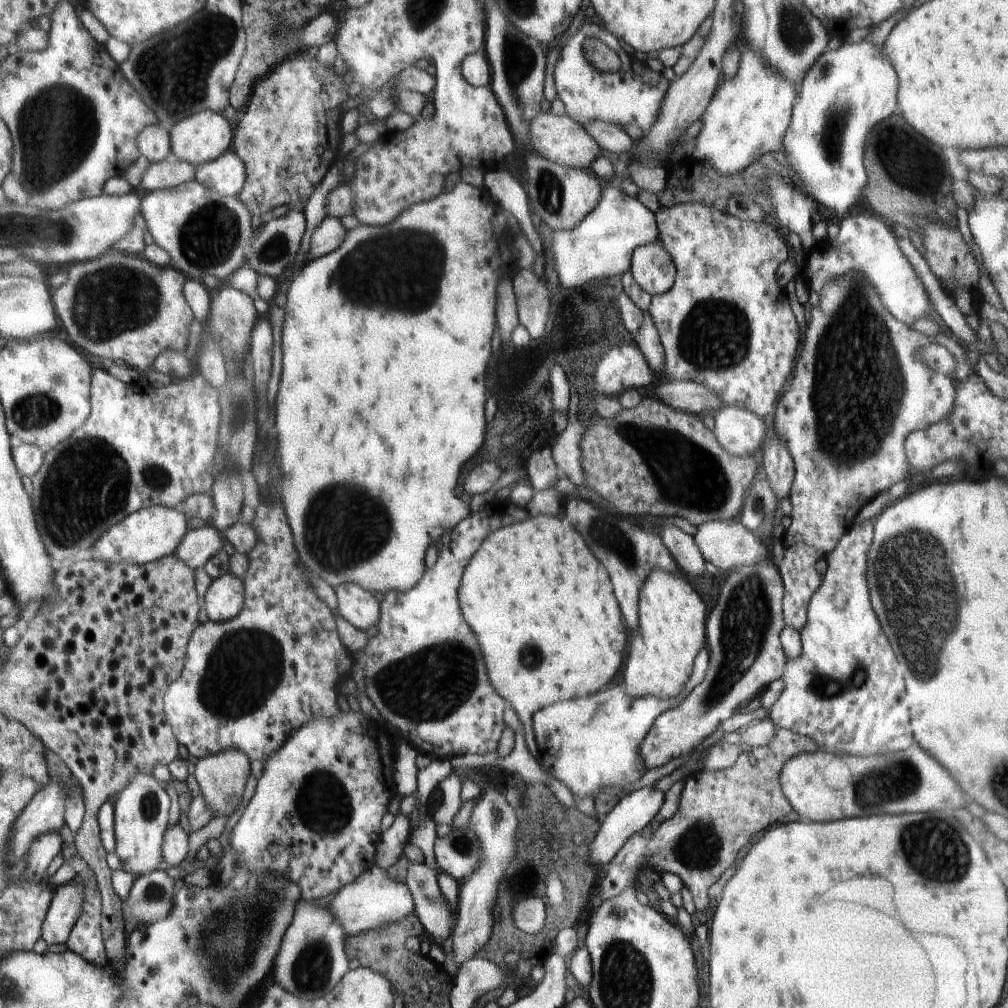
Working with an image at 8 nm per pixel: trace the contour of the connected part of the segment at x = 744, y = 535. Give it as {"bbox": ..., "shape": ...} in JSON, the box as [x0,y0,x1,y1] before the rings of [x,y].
{"bbox":[693,520,772,573],"shape":[[[740,520],[725,522],[709,521],[700,524],[696,528],[696,534],[694,534],[693,538],[696,546],[700,548],[704,560],[714,564],[716,568],[724,570],[724,572],[731,573],[738,568],[756,566],[758,562],[762,564],[764,560],[768,562],[772,559],[761,538],[756,536],[751,527],[746,528],[742,526]]]}

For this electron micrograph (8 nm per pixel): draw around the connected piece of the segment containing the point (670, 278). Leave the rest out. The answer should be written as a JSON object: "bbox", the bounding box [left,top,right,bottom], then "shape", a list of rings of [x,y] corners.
{"bbox":[629,240,676,297],"shape":[[[658,240],[652,245],[641,245],[635,251],[629,272],[636,281],[636,287],[654,297],[672,289],[676,274],[673,261],[667,248]]]}

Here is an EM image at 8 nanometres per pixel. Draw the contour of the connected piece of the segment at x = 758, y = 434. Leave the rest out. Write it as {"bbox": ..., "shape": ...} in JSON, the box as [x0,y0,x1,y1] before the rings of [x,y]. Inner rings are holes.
{"bbox":[713,405,766,456],"shape":[[[726,405],[713,414],[714,435],[728,454],[750,456],[760,450],[766,438],[766,426],[754,412]]]}

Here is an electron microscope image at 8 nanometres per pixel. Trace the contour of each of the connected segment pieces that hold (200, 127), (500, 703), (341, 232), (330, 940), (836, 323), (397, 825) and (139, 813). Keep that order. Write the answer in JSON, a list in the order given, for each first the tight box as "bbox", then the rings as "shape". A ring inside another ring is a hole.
[{"bbox":[168,110,233,166],"shape":[[[208,110],[182,118],[168,132],[177,159],[194,166],[216,160],[232,144],[233,133],[226,120]]]},{"bbox":[363,501,528,757],"shape":[[[493,501],[486,504],[482,510],[452,529],[448,546],[442,545],[439,548],[436,564],[428,568],[414,588],[406,592],[384,592],[384,599],[379,603],[378,634],[368,638],[363,649],[366,694],[384,720],[383,725],[411,736],[412,745],[416,746],[418,753],[438,757],[460,755],[469,750],[473,754],[497,750],[505,728],[503,713],[506,702],[488,682],[480,646],[460,611],[458,590],[468,562],[476,554],[480,544],[489,537],[488,532],[528,518],[528,512],[513,503]],[[508,504],[512,504],[512,510],[506,510]]]},{"bbox":[308,217,347,260],"shape":[[[326,217],[311,233],[308,260],[322,258],[337,250],[346,238],[347,229],[340,219]]]},{"bbox":[273,900,348,1000],"shape":[[[310,900],[300,902],[300,910],[296,910],[296,922],[292,922],[292,930],[288,930],[288,938],[284,938],[284,950],[280,950],[280,958],[276,958],[273,983],[284,986],[288,994],[298,996],[300,1000],[315,1000],[328,994],[348,973],[348,954],[344,954],[344,926],[334,918],[332,908],[326,905],[327,900]]]},{"bbox":[771,270,971,633],"shape":[[[852,270],[844,276],[836,276],[824,286],[819,301],[818,306],[810,308],[810,321],[802,331],[800,355],[792,382],[779,403],[776,419],[771,421],[795,460],[795,477],[789,497],[792,524],[782,538],[785,550],[780,562],[780,575],[783,576],[784,619],[787,626],[798,630],[798,633],[807,626],[811,599],[823,585],[816,562],[839,545],[844,532],[852,528],[860,506],[874,500],[878,496],[876,492],[884,492],[906,478],[908,462],[904,456],[904,438],[948,418],[960,384],[971,377],[970,362],[966,364],[964,350],[952,338],[944,332],[924,336],[906,323],[898,322],[862,274]],[[928,344],[940,344],[950,350],[956,360],[952,376],[936,372],[928,368],[928,364],[914,358],[914,352],[926,348]]]},{"bbox":[375,814,411,870],"shape":[[[398,814],[394,818],[394,823],[380,838],[379,848],[376,850],[375,865],[382,870],[390,869],[403,856],[404,848],[408,841],[411,823],[408,816]]]},{"bbox":[115,771,170,877],"shape":[[[137,771],[127,786],[116,794],[115,801],[116,854],[122,860],[124,871],[136,877],[152,873],[163,861],[162,836],[168,826],[170,798],[162,784],[152,774]]]}]

